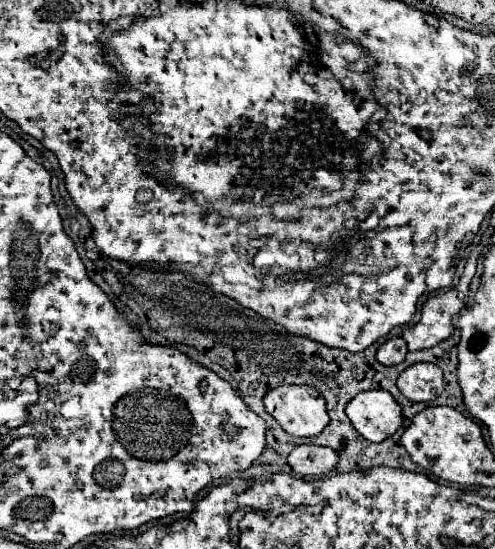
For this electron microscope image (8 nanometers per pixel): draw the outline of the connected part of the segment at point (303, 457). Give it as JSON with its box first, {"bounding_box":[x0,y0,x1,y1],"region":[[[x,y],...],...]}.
{"bounding_box":[288,444,338,476],"region":[[[312,444],[296,446],[288,456],[290,468],[302,476],[326,474],[336,466],[336,462],[338,462],[338,456],[334,450],[324,446],[312,446]]]}

